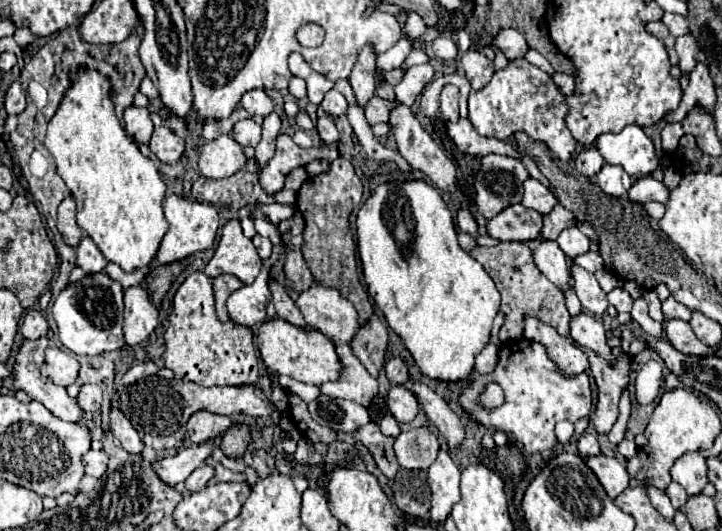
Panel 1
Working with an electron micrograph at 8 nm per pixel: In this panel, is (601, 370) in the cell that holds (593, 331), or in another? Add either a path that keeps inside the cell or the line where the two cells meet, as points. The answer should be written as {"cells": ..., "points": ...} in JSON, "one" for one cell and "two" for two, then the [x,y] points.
{"cells":"two","points":[[578,344],[594,351],[602,358],[609,360],[612,364],[615,363],[615,357]]}

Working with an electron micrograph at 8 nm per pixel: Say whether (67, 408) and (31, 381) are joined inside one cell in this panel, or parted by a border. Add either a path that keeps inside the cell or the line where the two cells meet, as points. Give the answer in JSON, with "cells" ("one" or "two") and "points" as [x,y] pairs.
{"cells":"one","points":[[49,401]]}

